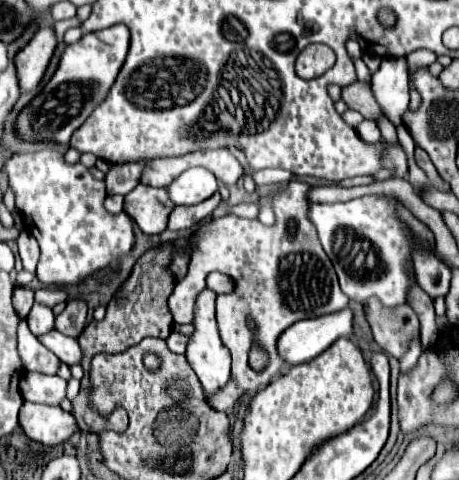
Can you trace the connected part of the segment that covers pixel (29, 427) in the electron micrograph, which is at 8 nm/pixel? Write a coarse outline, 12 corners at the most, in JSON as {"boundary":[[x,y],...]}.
{"boundary":[[24,403],[20,427],[42,445],[78,433],[60,407]]}

